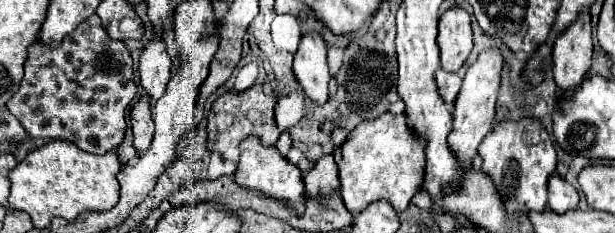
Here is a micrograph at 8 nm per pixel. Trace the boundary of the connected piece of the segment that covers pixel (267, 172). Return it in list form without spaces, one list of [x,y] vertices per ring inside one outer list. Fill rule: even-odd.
[[[245,137],[241,141],[241,157],[239,157],[239,165],[235,171],[235,181],[243,187],[251,187],[255,191],[261,191],[265,195],[271,195],[275,199],[281,201],[289,201],[293,203],[295,209],[303,211],[303,197],[305,197],[305,187],[303,187],[303,179],[301,179],[301,171],[291,165],[279,151],[275,145],[263,145],[259,137]]]

